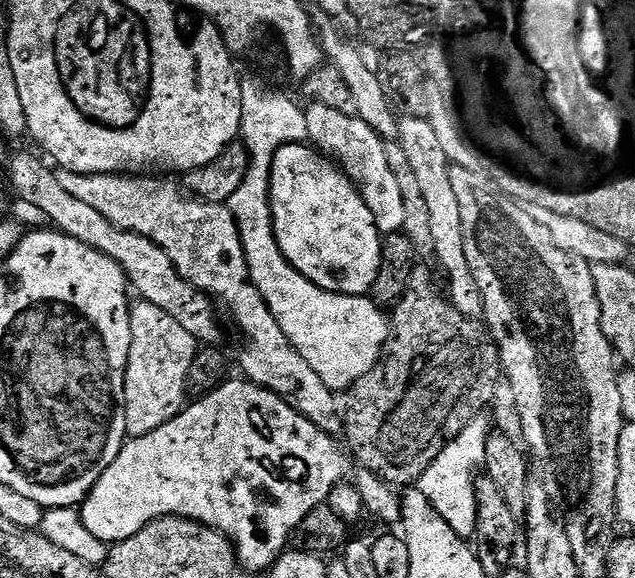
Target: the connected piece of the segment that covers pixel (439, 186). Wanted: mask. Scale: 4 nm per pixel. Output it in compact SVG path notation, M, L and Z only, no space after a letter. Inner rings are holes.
M412 116L402 117L398 121L396 141L400 142L403 152L407 152L407 160L419 179L423 197L427 200L427 209L431 211L431 236L435 240L436 261L441 262L449 277L447 297L455 309L463 312L463 316L480 319L485 313L485 305L479 284L475 284L471 264L467 264L467 252L463 248L463 220L459 216L459 200L455 196L455 188L451 186L451 163L443 152L443 144L439 144L437 134L427 117Z

